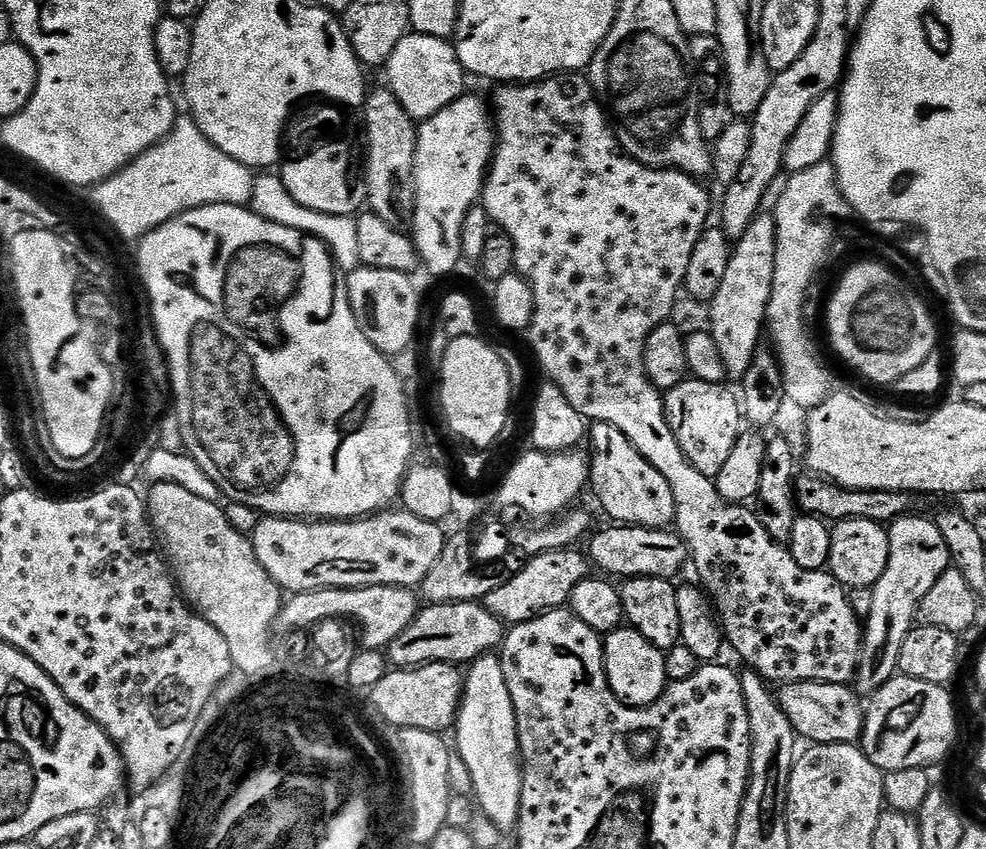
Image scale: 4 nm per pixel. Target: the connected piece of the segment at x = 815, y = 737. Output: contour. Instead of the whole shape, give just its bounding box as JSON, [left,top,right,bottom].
[779,682,864,745]

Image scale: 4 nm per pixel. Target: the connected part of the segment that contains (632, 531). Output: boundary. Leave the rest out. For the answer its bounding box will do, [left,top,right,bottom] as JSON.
[586,526,686,578]

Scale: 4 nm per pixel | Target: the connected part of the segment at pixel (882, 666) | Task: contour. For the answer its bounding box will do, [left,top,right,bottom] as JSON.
[854,514,951,697]

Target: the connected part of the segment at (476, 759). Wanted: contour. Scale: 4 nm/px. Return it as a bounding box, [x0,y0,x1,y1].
[454,655,522,833]

